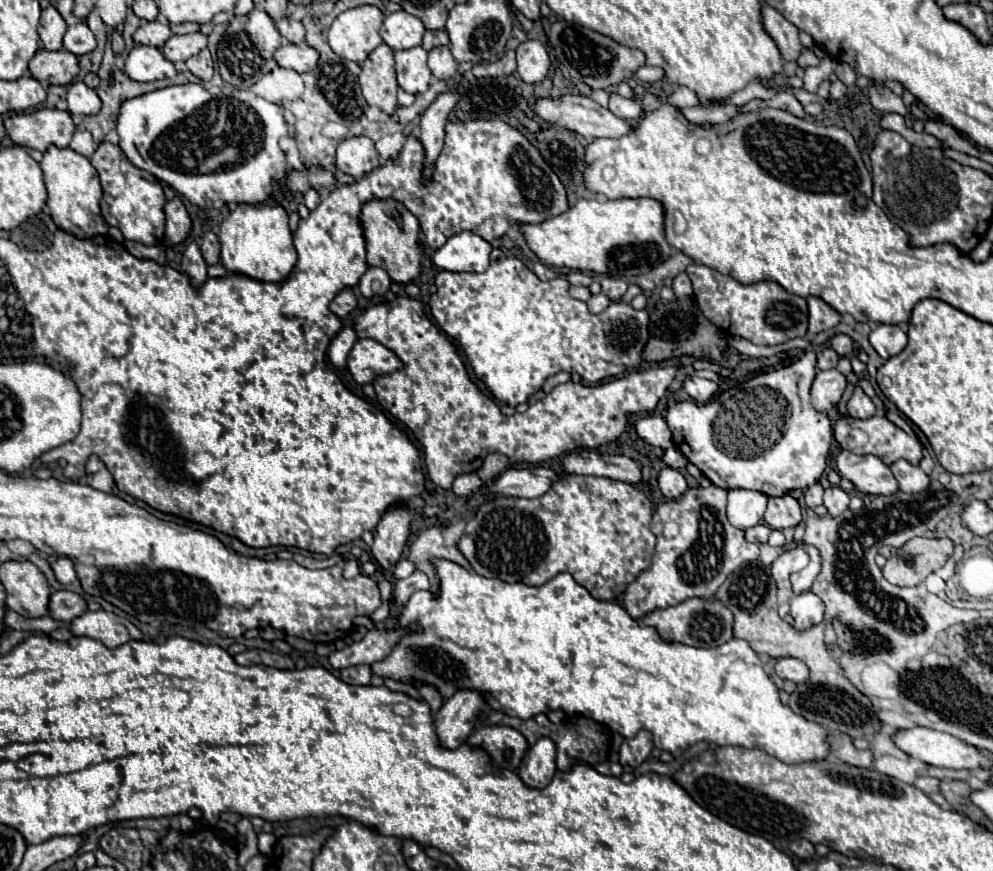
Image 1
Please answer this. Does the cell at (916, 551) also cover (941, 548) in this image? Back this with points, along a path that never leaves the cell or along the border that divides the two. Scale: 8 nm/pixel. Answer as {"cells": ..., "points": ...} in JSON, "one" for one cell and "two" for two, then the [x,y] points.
{"cells":"one","points":[[929,547]]}

